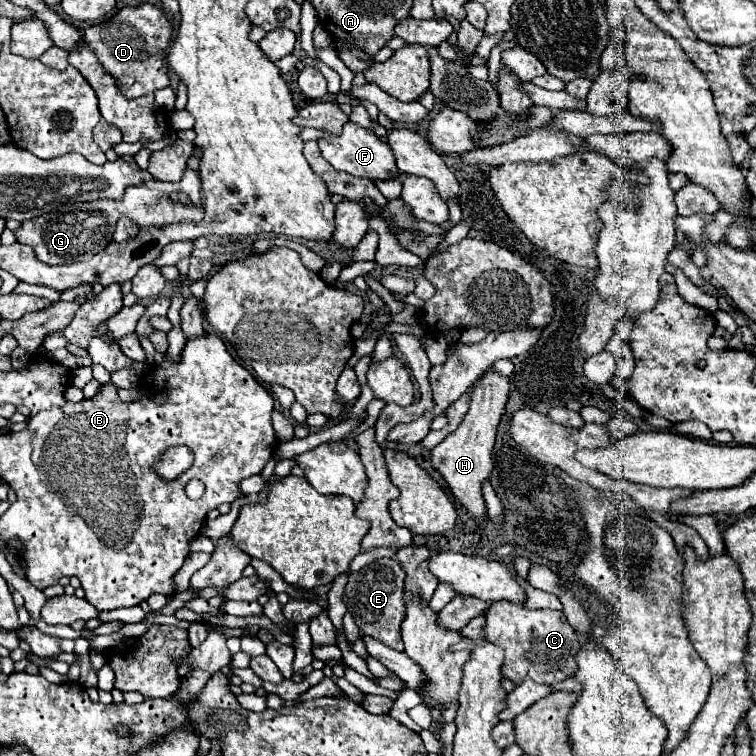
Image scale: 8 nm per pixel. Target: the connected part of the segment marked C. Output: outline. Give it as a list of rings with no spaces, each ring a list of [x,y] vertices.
[[[497,601],[491,603],[491,607],[485,613],[485,619],[487,619],[485,639],[505,651],[503,675],[517,685],[507,695],[507,709],[499,713],[501,721],[513,721],[537,699],[547,697],[551,693],[549,685],[555,685],[575,675],[577,671],[575,657],[581,651],[581,643],[575,629],[567,623],[563,611],[527,609],[525,605],[515,605],[511,601]]]

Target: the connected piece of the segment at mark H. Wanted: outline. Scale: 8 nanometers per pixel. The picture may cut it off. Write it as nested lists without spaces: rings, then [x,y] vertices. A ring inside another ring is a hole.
[[[487,371],[473,387],[471,387],[471,401],[469,401],[469,411],[465,413],[465,419],[461,421],[459,429],[453,431],[431,451],[431,461],[433,467],[445,477],[449,483],[451,493],[467,511],[479,521],[483,521],[485,515],[485,503],[481,495],[481,485],[485,479],[489,479],[491,469],[493,469],[493,459],[491,459],[491,449],[495,443],[497,427],[499,421],[505,413],[505,405],[509,399],[509,377],[497,373],[497,371]]]

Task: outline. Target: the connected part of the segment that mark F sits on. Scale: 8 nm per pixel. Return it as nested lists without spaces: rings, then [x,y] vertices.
[[[345,123],[343,127],[343,135],[327,135],[323,139],[319,139],[319,149],[323,153],[323,157],[339,171],[345,171],[353,177],[363,177],[363,179],[371,179],[371,181],[387,181],[387,179],[397,179],[399,177],[399,169],[395,165],[395,157],[391,147],[381,141],[377,135],[373,135],[371,131],[355,125],[355,123]]]

